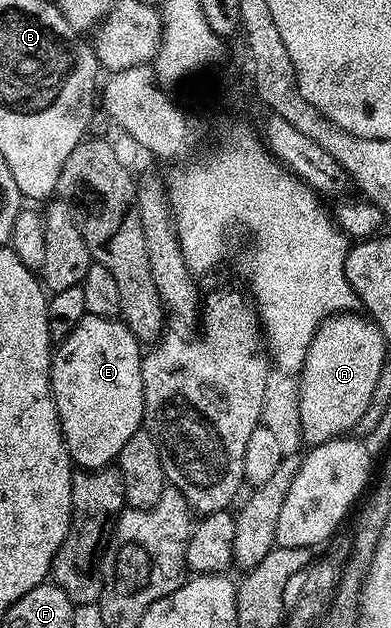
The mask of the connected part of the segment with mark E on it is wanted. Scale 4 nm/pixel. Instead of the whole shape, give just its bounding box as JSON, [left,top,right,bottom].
[52,317,144,469]

